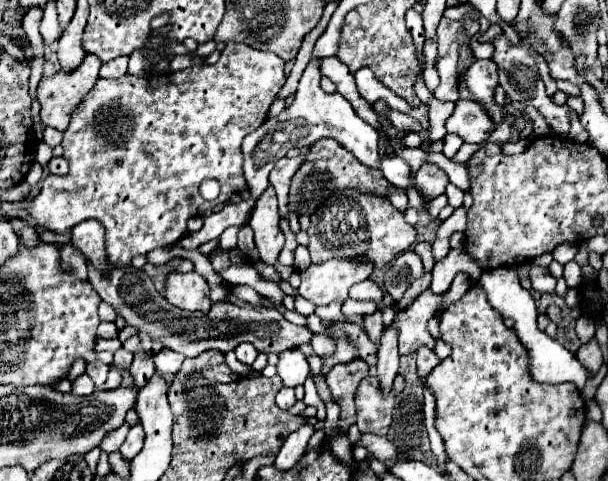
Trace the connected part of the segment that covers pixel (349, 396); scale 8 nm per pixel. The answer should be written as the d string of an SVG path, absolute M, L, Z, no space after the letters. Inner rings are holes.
M356 359L356 363L350 365L340 365L334 367L326 375L326 383L332 391L332 399L340 405L340 421L338 429L342 433L348 433L350 425L356 423L356 407L354 407L354 397L360 381L368 377L368 363L362 359Z

